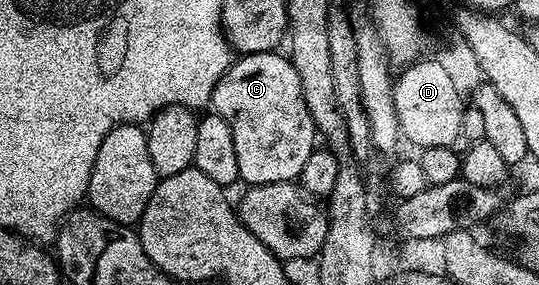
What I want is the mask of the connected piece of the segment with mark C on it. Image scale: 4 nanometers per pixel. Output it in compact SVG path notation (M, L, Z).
M282 52L244 53L232 60L231 66L221 75L217 87L213 87L210 108L219 114L225 123L229 123L229 131L233 131L233 147L237 150L238 180L244 186L270 185L282 186L283 181L294 182L305 167L305 159L317 148L317 130L309 115L309 107L305 107L305 95L301 91L301 79L293 67L290 56Z

